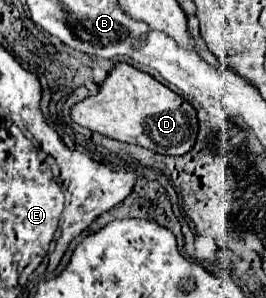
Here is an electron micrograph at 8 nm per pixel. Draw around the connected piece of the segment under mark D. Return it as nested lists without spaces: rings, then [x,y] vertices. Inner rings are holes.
[[[118,63],[96,97],[86,97],[72,107],[72,119],[108,139],[140,145],[160,155],[186,155],[198,135],[198,119],[194,107],[176,95],[166,85],[158,83],[148,73],[134,69],[128,63]]]

